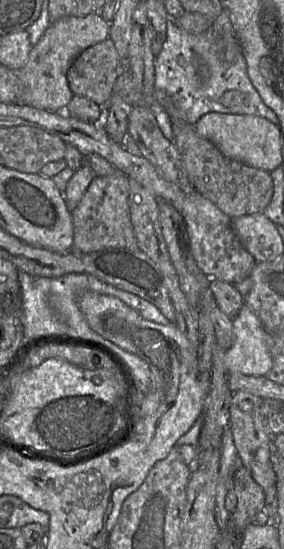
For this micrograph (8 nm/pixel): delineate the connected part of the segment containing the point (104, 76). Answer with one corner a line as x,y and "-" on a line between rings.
111,38
85,49
70,67
67,79
74,95
106,104
121,73
121,60

